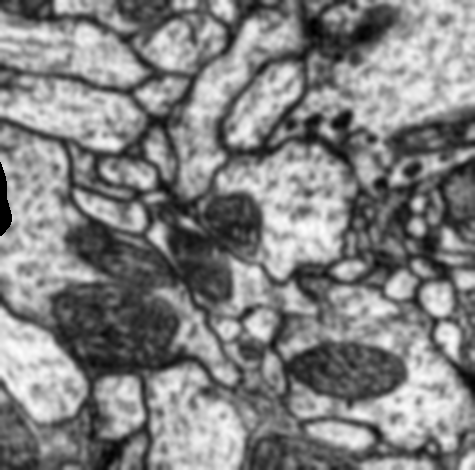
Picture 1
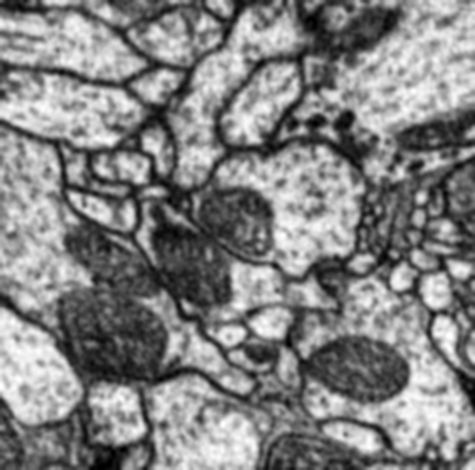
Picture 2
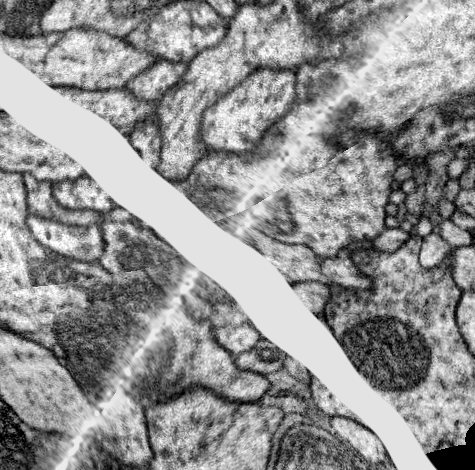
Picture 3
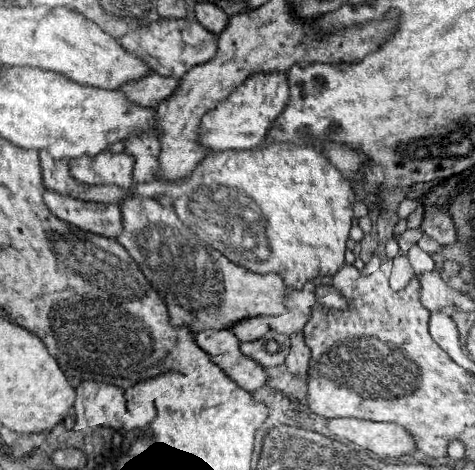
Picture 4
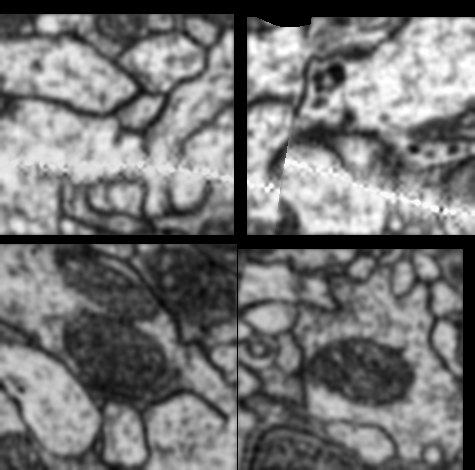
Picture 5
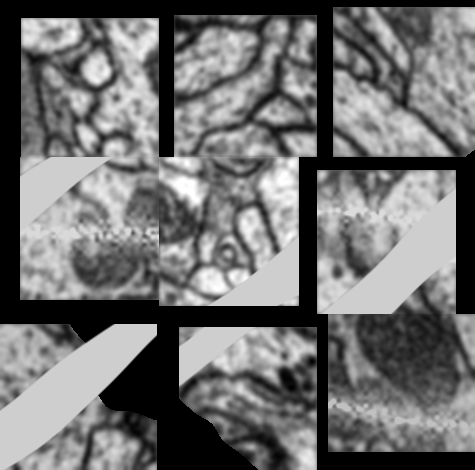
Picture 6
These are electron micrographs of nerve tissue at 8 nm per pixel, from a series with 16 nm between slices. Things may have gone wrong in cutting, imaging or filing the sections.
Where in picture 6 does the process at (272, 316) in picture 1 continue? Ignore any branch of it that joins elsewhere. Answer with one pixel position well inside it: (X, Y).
(210, 280)

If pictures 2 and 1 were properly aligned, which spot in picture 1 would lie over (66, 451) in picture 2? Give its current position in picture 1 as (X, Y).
(77, 448)

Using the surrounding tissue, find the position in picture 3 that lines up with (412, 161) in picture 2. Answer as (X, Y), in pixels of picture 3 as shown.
(446, 132)

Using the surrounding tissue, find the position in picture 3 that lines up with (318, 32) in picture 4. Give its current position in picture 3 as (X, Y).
(331, 27)

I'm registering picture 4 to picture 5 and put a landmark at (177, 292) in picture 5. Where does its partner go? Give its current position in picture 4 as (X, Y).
(164, 272)

